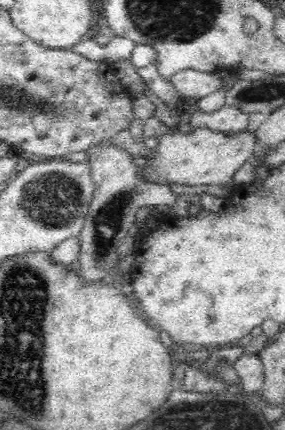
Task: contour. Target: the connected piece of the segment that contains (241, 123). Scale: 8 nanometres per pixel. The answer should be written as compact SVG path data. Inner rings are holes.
M224 105L214 113L196 110L184 118L184 124L190 129L205 127L234 136L234 134L240 134L242 130L249 129L249 115L240 111L236 106Z

